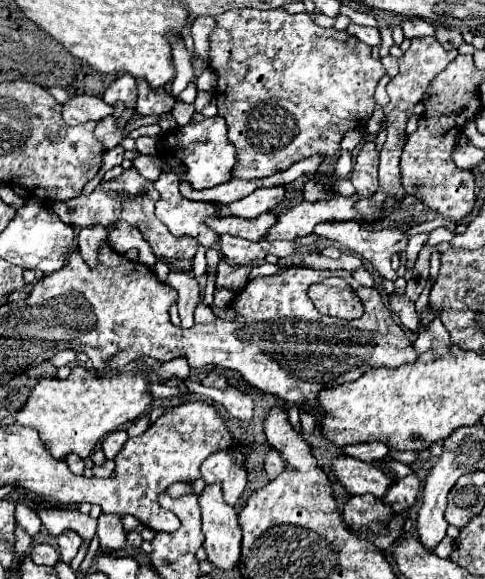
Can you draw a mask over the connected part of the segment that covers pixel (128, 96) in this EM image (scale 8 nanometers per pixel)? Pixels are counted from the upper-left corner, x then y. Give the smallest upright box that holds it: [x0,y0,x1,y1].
[103,74,137,108]

